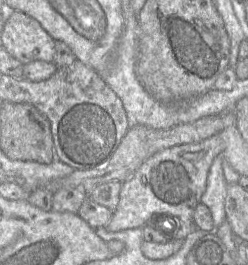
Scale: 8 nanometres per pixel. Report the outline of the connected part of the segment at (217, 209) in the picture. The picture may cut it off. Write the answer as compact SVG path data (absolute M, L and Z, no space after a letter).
M217 156L209 169L206 190L201 197L201 203L211 211L215 228L227 221L225 211L226 193L227 182L223 173L223 157Z

